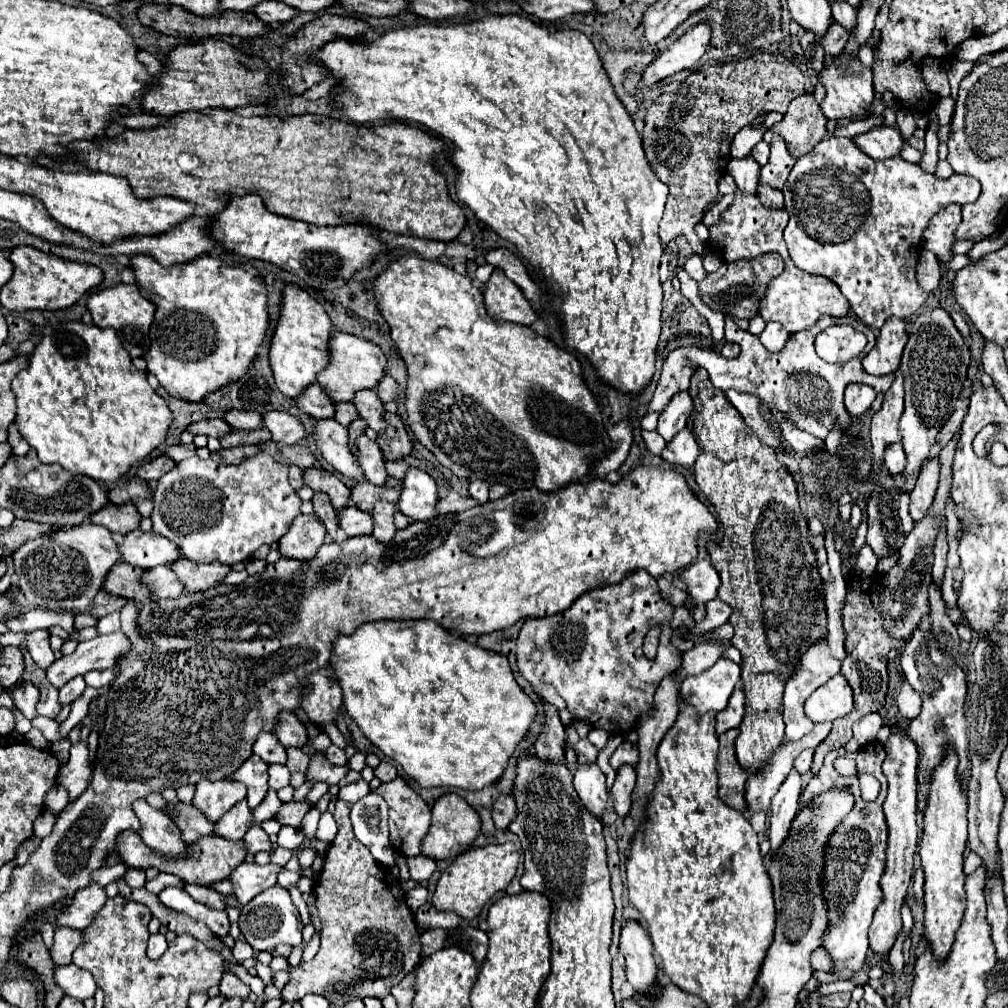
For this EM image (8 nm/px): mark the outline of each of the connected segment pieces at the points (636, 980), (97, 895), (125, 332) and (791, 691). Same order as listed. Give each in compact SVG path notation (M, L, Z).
M625 922L619 938L619 952L625 956L625 974L627 980L631 980L631 986L639 994L653 992L659 968L653 958L651 938L641 922Z
M89 884L81 890L77 890L75 896L71 898L71 902L57 912L55 922L57 922L57 926L69 926L75 930L83 930L93 922L95 914L103 908L105 900L107 898L105 898L103 888Z
M117 284L113 288L105 288L99 290L95 294L89 296L87 300L87 310L91 312L93 324L97 324L99 328L115 328L117 330L117 338L121 340L123 348L129 352L129 356L143 356L149 348L149 324L153 322L153 302L149 302L147 298L143 298L139 294L139 288L135 284Z
M823 636L821 640L817 640L813 646L809 646L801 658L797 668L789 674L787 684L785 684L785 694L783 694L783 720L785 720L785 738L787 740L799 740L803 738L807 732L813 730L813 722L803 714L803 702L807 700L807 696L817 690L819 686L823 686L829 678L833 678L835 674L839 674L841 670L841 662L837 658L831 656L831 650L827 646L827 636Z

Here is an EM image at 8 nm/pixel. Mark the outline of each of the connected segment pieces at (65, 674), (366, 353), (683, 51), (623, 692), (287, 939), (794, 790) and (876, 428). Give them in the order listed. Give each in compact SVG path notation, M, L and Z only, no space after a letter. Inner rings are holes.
M119 630L105 636L97 636L79 642L77 650L63 658L56 659L47 670L47 682L55 688L61 688L75 676L83 676L91 670L113 668L125 654L131 650L131 640Z
M335 330L329 338L327 350L329 350L329 364L317 374L317 384L325 390L325 394L333 402L349 402L355 392L363 388L375 388L379 378L385 374L385 364L387 364L385 354L373 342Z
M701 22L693 30L685 32L669 48L665 48L659 56L655 56L655 60L641 72L645 86L651 86L675 72L695 66L699 58L705 54L709 46L709 38L711 36L709 36L707 22Z
M637 570L623 578L619 584L603 586L579 596L565 612L545 618L527 618L517 638L517 666L525 680L539 688L541 684L553 684L559 696L567 702L571 714L579 720L589 722L593 728L603 728L609 734L631 730L637 718L651 710L653 694L659 682L681 666L681 652L671 644L670 621L674 613L671 604L659 596L657 580L645 570ZM661 624L661 636L657 646L657 658L649 660L643 656L643 638L647 630Z
M275 884L273 888L267 888L265 892L255 896L249 904L245 904L241 908L239 928L241 928L243 938L253 946L253 950L271 952L277 944L289 944L289 946L301 944L303 924L297 916L297 908L293 906L293 902L289 898L289 892L285 888L281 888L279 884Z
M791 770L791 774L787 776L787 780L781 784L779 792L771 800L771 814L769 814L771 852L777 852L789 834L791 822L799 810L801 782L803 782L801 774Z
M895 374L893 386L883 398L883 406L871 418L871 446L873 446L873 476L877 478L883 464L883 452L889 444L901 442L899 418L903 414L903 378Z

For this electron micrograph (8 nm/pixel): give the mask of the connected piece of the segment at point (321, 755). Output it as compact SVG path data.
M315 752L311 756L311 762L309 762L309 768L307 768L307 774L305 774L305 780L307 782L325 782L329 786L337 784L345 774L349 772L347 766L335 766L327 760L325 752Z

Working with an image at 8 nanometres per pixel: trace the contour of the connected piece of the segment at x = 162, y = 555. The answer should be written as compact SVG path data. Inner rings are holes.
M139 528L121 536L117 546L123 562L143 570L159 564L169 566L175 558L181 556L179 548L169 538L155 532L143 532Z

